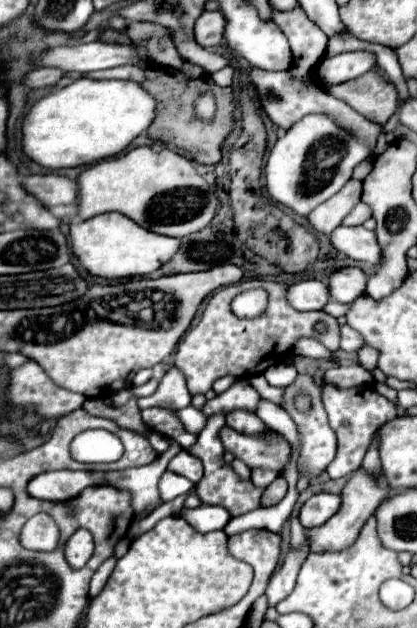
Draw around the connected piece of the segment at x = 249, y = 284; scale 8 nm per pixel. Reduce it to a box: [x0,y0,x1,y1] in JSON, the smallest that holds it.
[174,279,340,395]

